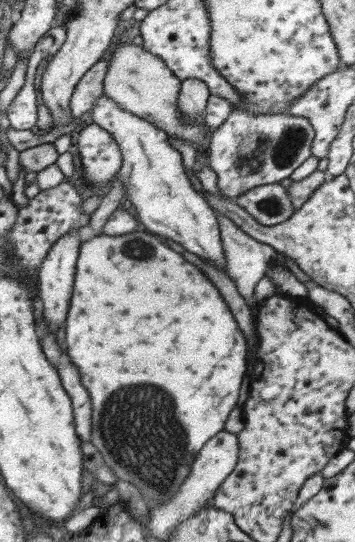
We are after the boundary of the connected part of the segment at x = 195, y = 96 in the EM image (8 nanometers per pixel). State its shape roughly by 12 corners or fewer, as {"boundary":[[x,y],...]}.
{"boundary":[[195,78],[180,81],[178,111],[184,125],[201,123],[208,88]]}

